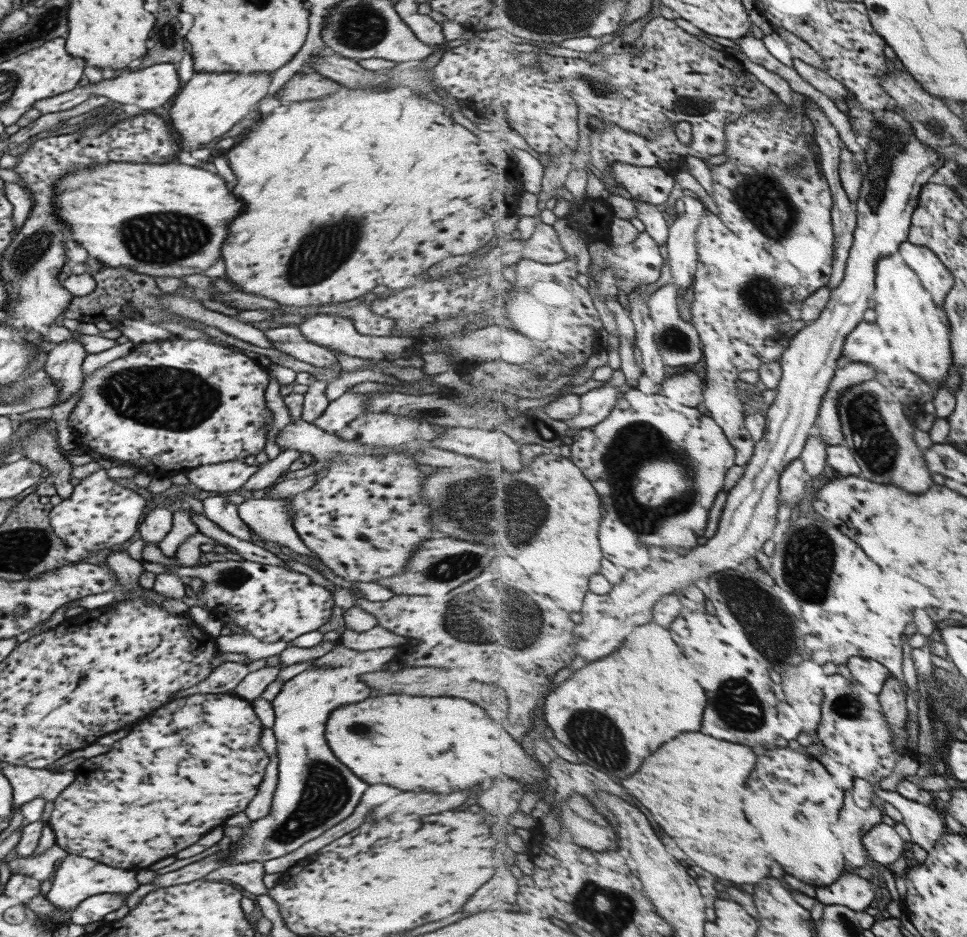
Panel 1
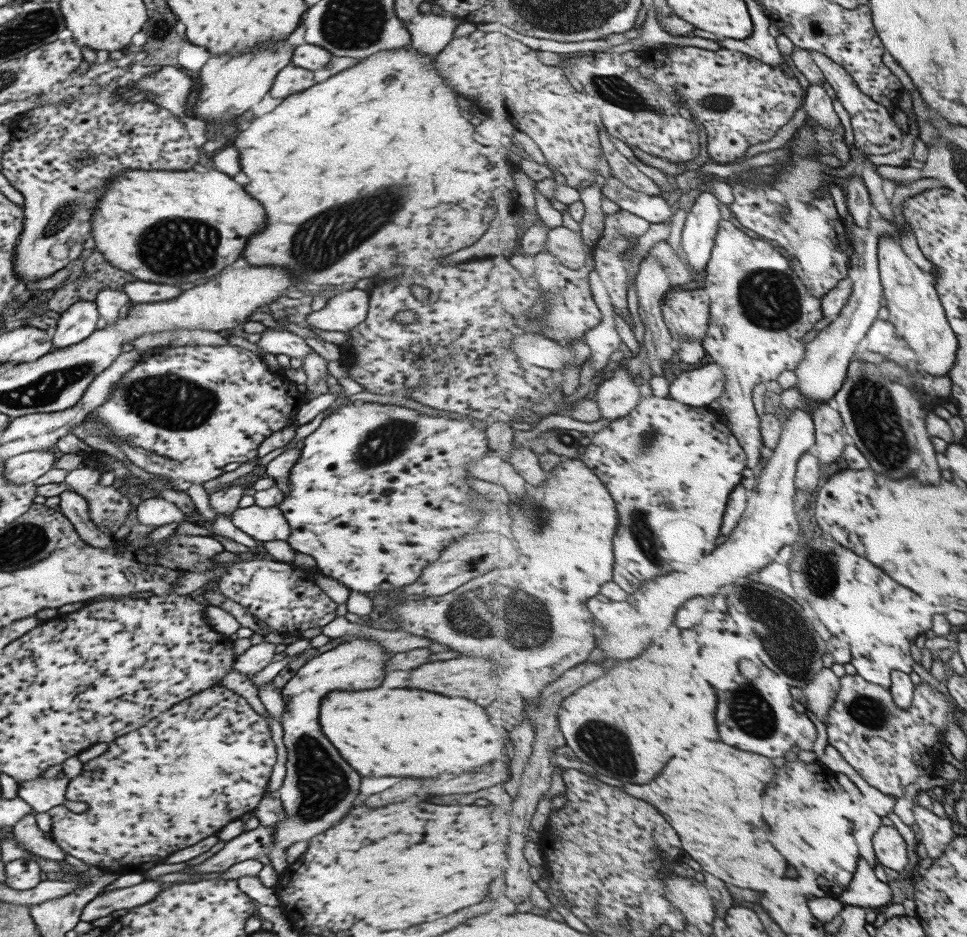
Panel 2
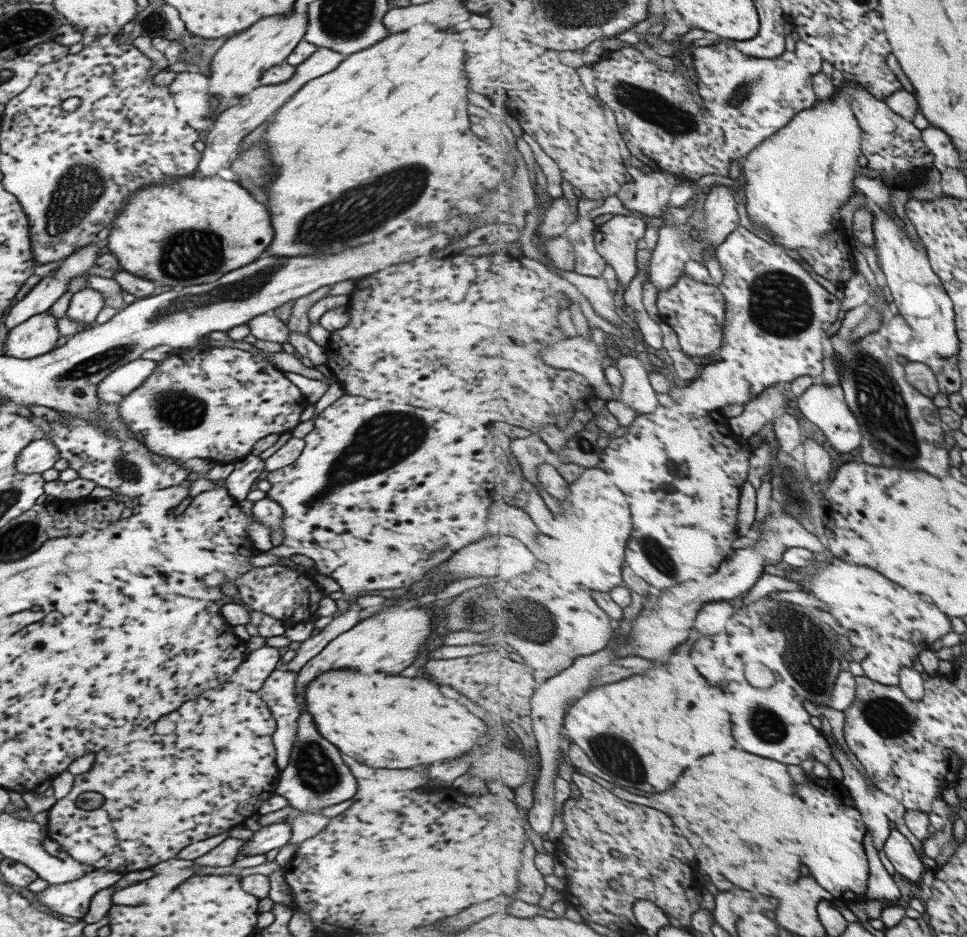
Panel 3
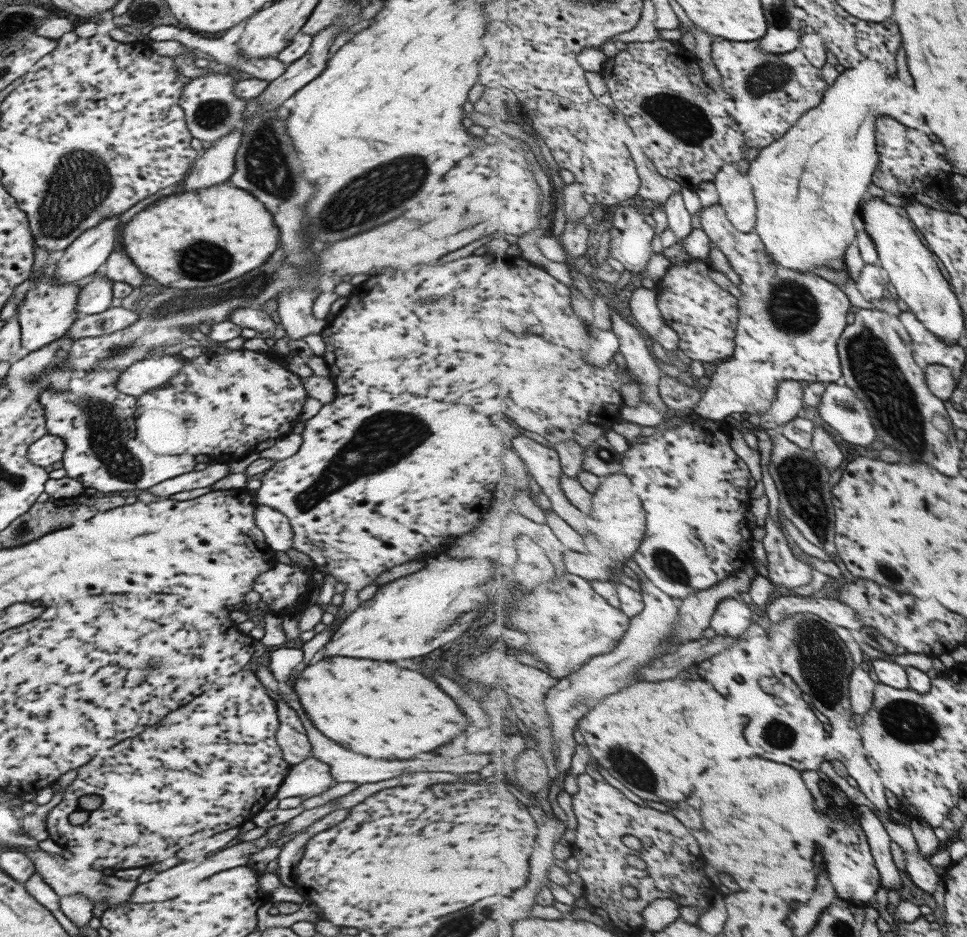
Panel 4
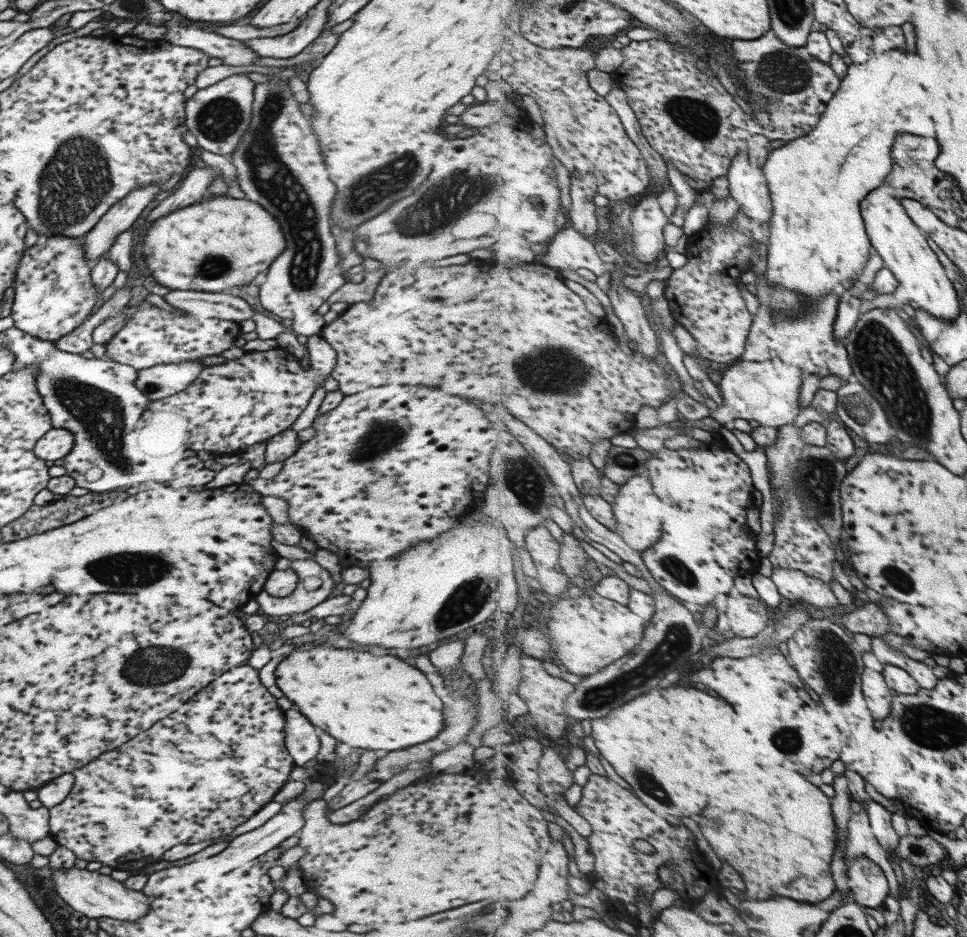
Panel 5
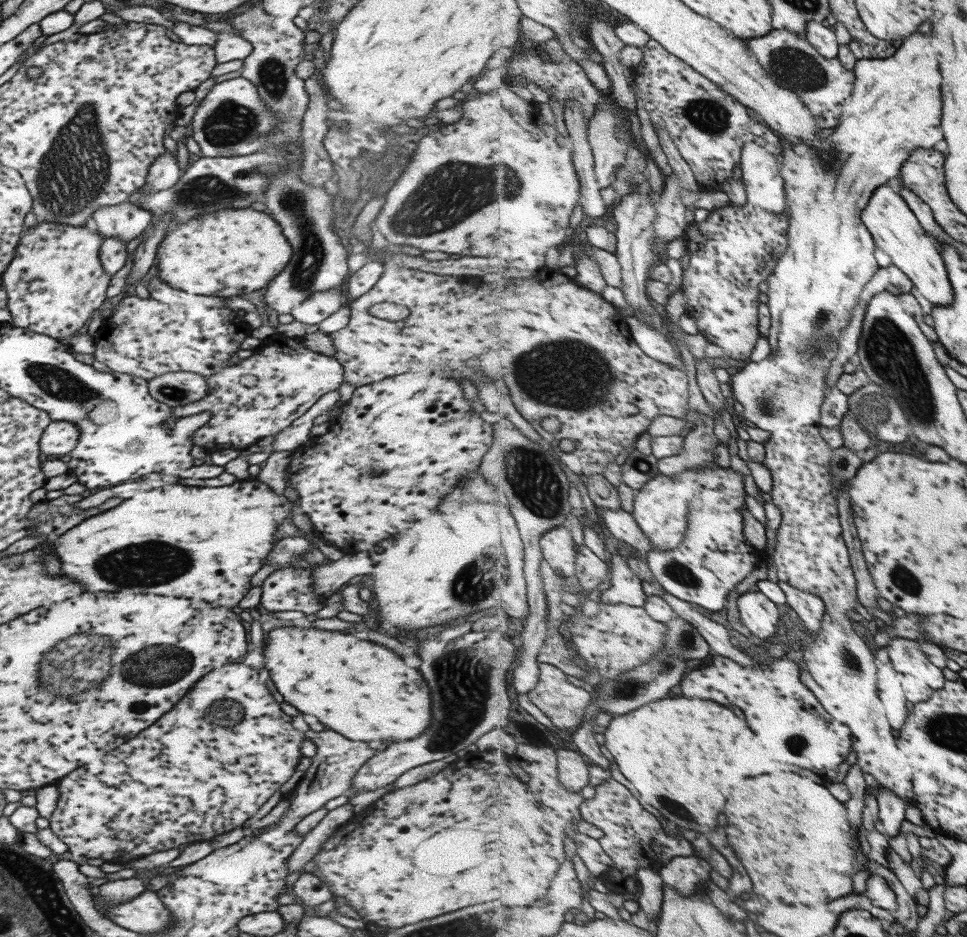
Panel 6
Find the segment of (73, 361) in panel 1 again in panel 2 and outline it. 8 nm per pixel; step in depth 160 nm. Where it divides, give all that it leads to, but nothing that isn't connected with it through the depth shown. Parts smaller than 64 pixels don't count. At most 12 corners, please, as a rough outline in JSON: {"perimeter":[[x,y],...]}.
{"perimeter":[[94,301],[59,313],[52,348],[76,345],[95,330]]}

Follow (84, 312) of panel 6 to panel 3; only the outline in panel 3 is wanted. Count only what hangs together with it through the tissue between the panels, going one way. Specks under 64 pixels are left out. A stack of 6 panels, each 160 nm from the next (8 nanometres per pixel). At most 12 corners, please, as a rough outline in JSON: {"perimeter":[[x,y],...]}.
{"perimeter":[[47,311],[6,334],[4,354],[27,359],[49,352],[60,337]]}

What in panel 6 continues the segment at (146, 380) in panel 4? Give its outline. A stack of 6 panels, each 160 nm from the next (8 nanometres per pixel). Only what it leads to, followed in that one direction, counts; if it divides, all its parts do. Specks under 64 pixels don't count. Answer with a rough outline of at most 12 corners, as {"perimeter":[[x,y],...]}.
{"perimeter":[[166,372],[146,381],[159,402],[179,406],[206,395],[204,377]]}

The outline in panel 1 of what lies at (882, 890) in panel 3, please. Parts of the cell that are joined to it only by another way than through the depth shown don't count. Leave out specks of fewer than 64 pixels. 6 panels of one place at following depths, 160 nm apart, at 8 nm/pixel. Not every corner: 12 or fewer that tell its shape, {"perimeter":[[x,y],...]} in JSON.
{"perimeter":[[845,872],[813,888],[824,905],[867,910],[877,898],[869,878]]}

